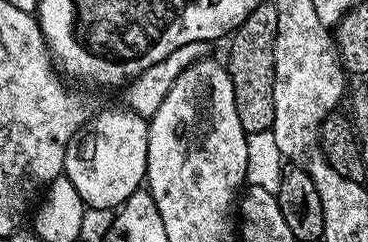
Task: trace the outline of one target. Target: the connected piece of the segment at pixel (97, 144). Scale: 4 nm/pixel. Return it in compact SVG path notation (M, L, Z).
M117 108L111 109L110 112L100 112L98 111L92 117L87 131L76 141L76 144L78 143L77 149L75 149L75 144L72 150L66 151L63 176L70 180L72 186L75 186L82 202L86 206L90 208L112 208L116 210L126 200L131 198L133 192L138 191L142 187L145 171L147 170L149 124L146 117L139 115L137 112L128 110L122 110L120 112Z

